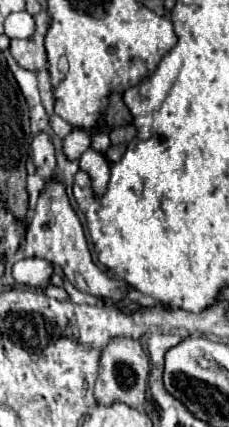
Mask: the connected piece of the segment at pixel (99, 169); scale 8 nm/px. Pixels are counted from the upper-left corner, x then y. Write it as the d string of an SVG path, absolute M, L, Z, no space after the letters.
M87 149L81 159L79 159L79 167L91 177L91 185L97 197L101 197L107 191L107 183L109 183L109 161L105 159L103 153L95 151L95 149Z

